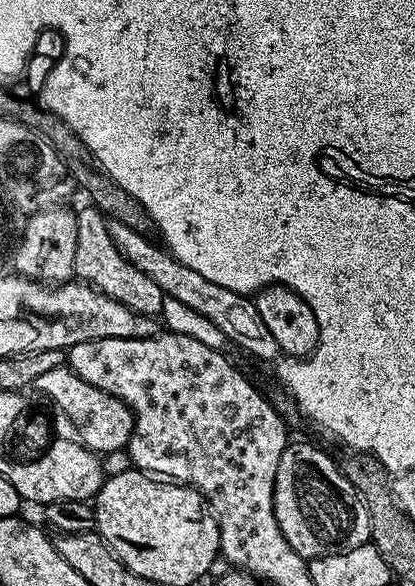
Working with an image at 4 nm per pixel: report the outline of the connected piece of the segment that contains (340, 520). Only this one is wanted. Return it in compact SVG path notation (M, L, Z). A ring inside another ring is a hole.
M307 441L288 444L281 459L277 463L277 479L273 491L273 511L277 515L277 527L281 527L281 535L304 559L337 555L345 551L353 551L353 547L368 544L371 539L369 515L365 503L360 500L359 493L349 483L342 468L323 449L310 445Z

